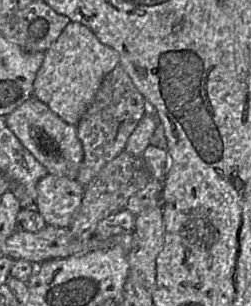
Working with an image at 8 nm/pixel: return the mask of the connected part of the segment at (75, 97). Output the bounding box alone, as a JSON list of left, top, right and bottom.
[32,22,120,125]

